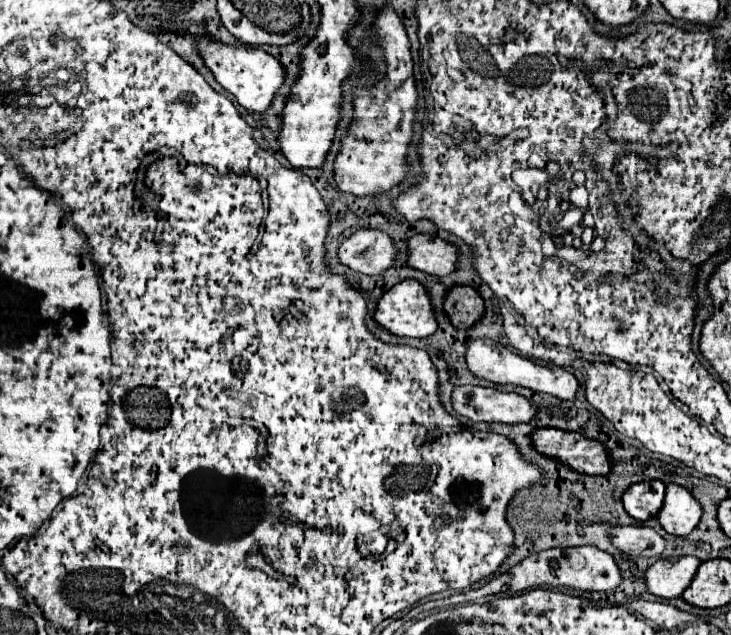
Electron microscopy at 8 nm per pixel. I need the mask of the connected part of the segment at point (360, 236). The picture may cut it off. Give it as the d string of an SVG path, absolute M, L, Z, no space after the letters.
M357 230L339 246L339 260L361 274L381 274L395 264L399 250L383 230Z

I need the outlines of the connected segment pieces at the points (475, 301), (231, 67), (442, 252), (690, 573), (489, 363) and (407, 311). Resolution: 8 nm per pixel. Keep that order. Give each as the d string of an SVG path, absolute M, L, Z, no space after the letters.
M453 286L445 298L445 312L451 324L459 330L471 328L485 314L485 304L479 292L471 286Z
M203 38L197 42L197 50L203 56L207 68L213 72L215 80L237 98L237 102L251 110L251 112L265 112L273 104L273 96L283 86L287 72L285 66L267 54L261 48L229 48L217 42L211 42L209 38Z
M417 234L409 240L409 266L433 274L447 276L457 270L459 248L439 236Z
M695 556L661 558L647 572L647 588L659 598L679 598L683 590L693 582L701 560Z
M489 338L471 342L469 348L467 348L467 354L465 354L465 360L469 364L469 370L475 376L481 376L481 378L485 378L493 384L525 386L525 388L531 388L531 390L537 390L537 392L545 392L545 394L563 398L563 400L571 400L571 402L575 400L577 390L579 390L579 382L571 372L567 372L563 368L545 368L545 366L539 366L539 364L533 364L529 358L523 358L523 356L511 352L505 346L501 346L499 342L493 342Z
M413 278L399 282L389 292L383 294L383 298L377 304L375 320L381 326L385 326L389 332L397 336L409 336L409 338L427 338L437 330L437 318L435 318L435 310L431 304L431 296L427 288Z

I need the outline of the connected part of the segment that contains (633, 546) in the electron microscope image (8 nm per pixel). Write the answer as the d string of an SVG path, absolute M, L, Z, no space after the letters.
M635 524L635 526L615 526L611 528L613 544L629 556L661 556L667 540L653 528Z

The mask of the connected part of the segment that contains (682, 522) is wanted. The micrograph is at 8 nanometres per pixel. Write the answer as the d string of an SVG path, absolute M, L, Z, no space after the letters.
M667 484L665 502L657 514L657 520L669 534L675 536L691 534L691 530L699 524L701 514L703 510L699 508L699 502L687 488L679 484L671 484L671 486Z

